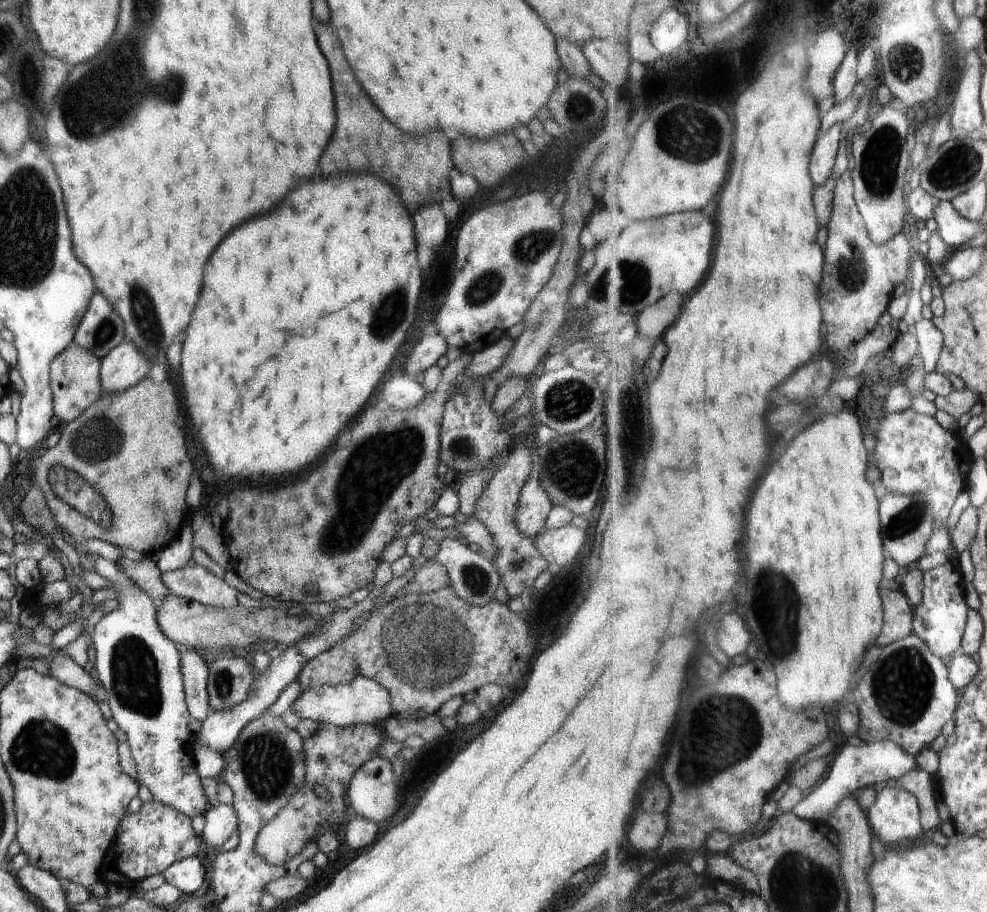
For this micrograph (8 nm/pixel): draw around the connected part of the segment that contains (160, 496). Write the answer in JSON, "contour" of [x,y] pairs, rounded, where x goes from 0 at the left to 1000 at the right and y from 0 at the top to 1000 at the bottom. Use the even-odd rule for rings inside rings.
{"contour":[[[150,413],[121,433],[102,434],[76,462],[63,466],[61,485],[42,501],[41,510],[34,515],[34,529],[46,542],[57,575],[74,594],[86,599],[86,591],[99,590],[122,602],[133,601],[150,609],[181,589],[193,563],[187,544],[196,513],[180,456],[182,443],[172,419],[158,423]],[[55,510],[74,515],[105,545],[114,564],[111,579],[103,580],[97,575],[81,577],[83,570],[73,568],[71,554],[55,555],[49,526],[51,512]]]}

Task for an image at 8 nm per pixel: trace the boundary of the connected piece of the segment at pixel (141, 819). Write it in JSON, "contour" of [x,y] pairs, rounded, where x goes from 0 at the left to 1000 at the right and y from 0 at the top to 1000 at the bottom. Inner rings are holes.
{"contour":[[[154,876],[145,880],[139,891],[125,895],[100,952],[100,963],[103,967],[109,965],[132,975],[150,961],[165,958],[177,945],[199,940],[204,922],[204,916],[196,909],[191,895]]]}

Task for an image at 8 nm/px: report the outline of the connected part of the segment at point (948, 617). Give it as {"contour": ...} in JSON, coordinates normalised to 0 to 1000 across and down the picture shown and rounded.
{"contour":[[[968,615],[943,624],[937,629],[937,655],[935,661],[927,667],[927,693],[942,711],[958,726],[963,726],[971,714],[976,713],[978,695],[982,689],[981,658],[979,658],[979,634]]]}

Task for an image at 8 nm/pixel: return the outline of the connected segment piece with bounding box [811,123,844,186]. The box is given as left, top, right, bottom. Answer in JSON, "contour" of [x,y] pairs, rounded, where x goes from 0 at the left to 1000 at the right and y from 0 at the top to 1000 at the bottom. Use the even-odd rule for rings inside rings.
{"contour":[[[851,135],[837,145],[832,145],[828,162],[824,167],[824,181],[822,182],[827,204],[833,204],[845,191],[847,173],[851,167],[853,140],[855,137]]]}

